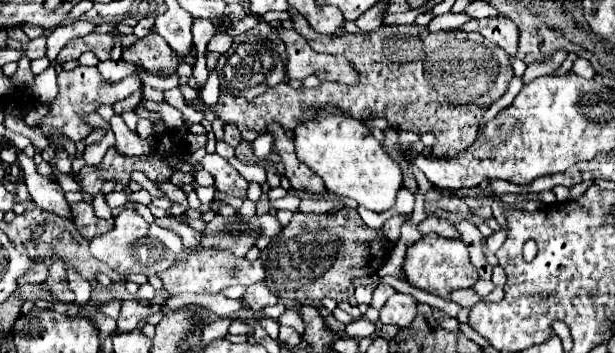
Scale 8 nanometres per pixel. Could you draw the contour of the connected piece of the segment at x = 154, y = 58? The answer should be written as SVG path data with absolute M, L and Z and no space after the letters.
M150 32L148 36L140 38L134 46L122 50L122 60L132 62L132 64L140 64L152 74L164 72L166 76L170 76L170 74L174 74L178 64L182 64L182 62L194 64L196 52L192 52L186 58L180 58L170 50L170 46L164 42L164 38L160 34Z

